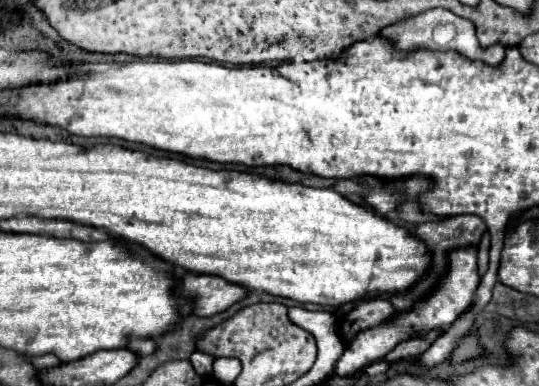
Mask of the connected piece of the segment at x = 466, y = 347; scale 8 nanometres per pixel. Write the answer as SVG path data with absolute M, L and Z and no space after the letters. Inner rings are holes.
M467 338L467 340L463 340L463 342L459 344L459 348L455 350L453 362L467 362L467 360L471 360L471 358L477 358L477 356L479 356L477 350L479 350L477 340L475 340L475 338Z

